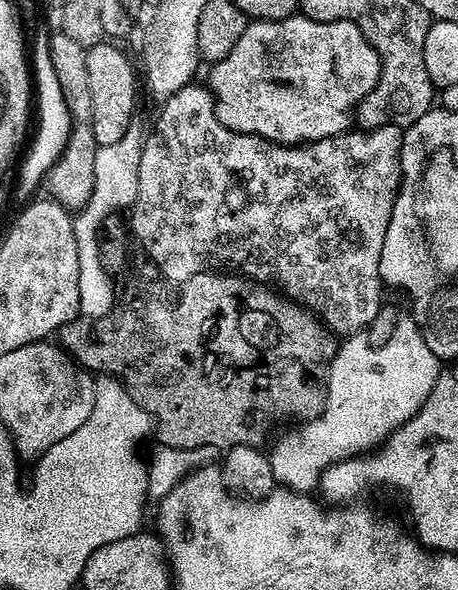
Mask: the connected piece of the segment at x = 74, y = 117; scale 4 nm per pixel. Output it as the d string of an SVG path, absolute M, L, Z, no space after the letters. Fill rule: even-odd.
M56 31L49 39L50 60L57 72L59 86L62 87L62 96L69 108L72 130L69 132L69 141L62 151L61 157L50 167L46 186L51 200L64 206L69 211L79 211L88 202L94 189L94 155L98 148L94 139L94 102L90 100L90 75L86 71L86 55L88 50L82 43L70 39L63 31Z

